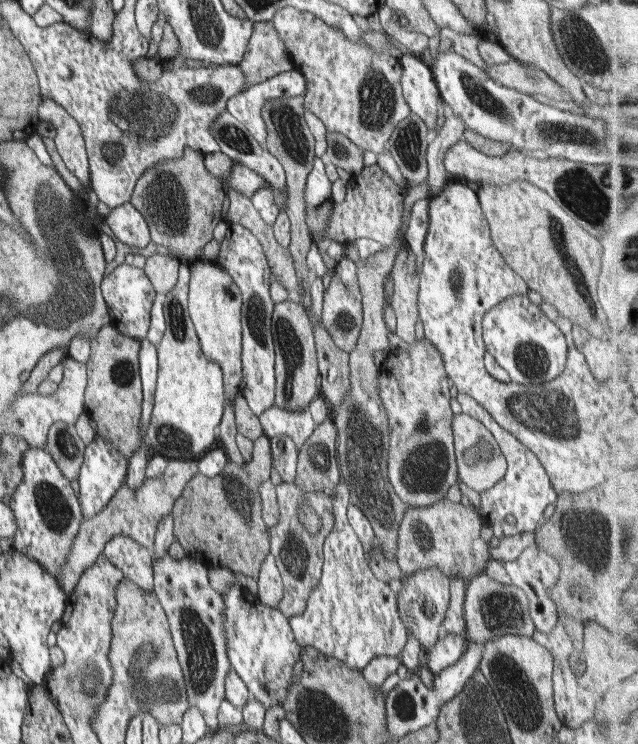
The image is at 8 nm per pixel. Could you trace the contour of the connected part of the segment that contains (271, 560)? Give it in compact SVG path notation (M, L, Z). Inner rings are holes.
M272 553L264 559L256 583L258 584L256 596L260 602L277 608L282 600L284 587L275 556Z

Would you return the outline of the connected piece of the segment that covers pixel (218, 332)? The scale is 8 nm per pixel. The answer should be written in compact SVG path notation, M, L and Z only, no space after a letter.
M191 262L188 292L188 314L194 324L202 352L210 362L216 362L222 370L225 390L225 406L234 405L234 396L242 383L242 328L241 290L235 280L214 262Z

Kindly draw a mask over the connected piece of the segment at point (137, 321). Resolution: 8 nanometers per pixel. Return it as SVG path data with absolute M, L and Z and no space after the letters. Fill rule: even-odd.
M124 262L112 273L102 279L101 293L105 300L111 325L126 337L142 340L150 329L150 309L158 294L144 269L136 268Z

